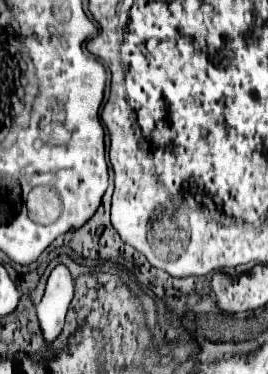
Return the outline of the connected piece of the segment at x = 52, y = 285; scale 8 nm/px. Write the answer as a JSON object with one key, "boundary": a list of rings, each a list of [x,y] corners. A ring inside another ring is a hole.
{"boundary":[[[59,264],[49,274],[43,300],[37,304],[37,318],[41,322],[47,342],[53,342],[65,322],[67,308],[73,300],[73,276],[65,264]]]}

